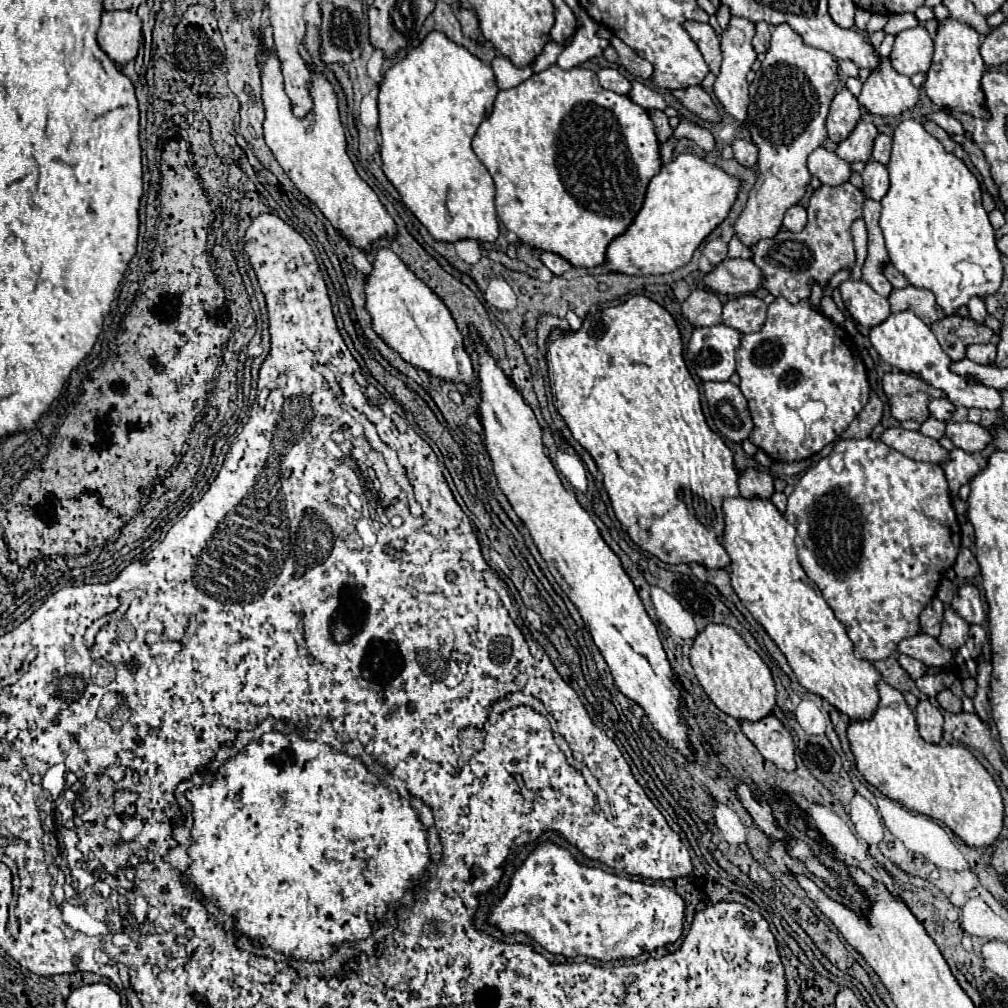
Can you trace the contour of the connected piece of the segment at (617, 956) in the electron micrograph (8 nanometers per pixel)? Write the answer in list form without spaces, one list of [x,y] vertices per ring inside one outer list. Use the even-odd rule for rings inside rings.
[[[548,840],[516,868],[508,890],[496,900],[486,922],[504,936],[524,932],[552,954],[612,962],[674,944],[684,932],[684,918],[686,904],[672,888],[582,866],[570,850]]]

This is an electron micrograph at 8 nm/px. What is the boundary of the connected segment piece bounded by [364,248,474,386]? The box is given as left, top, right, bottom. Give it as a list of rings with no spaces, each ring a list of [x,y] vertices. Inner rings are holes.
[[[378,248],[372,272],[364,280],[366,312],[372,318],[372,330],[410,366],[424,370],[432,378],[464,382],[472,386],[474,366],[466,352],[462,332],[450,310],[432,294],[432,288],[416,278],[412,270],[390,250]]]

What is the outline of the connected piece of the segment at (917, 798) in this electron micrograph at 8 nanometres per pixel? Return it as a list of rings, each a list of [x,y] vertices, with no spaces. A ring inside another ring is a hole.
[[[880,682],[878,690],[880,704],[874,718],[848,726],[858,772],[890,800],[946,824],[966,846],[992,846],[1004,828],[1004,804],[994,778],[964,746],[924,742],[904,696],[886,682]]]

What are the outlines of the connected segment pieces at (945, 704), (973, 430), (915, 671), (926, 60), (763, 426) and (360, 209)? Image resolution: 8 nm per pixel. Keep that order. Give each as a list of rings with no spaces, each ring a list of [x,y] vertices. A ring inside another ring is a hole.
[[[945,689],[937,695],[937,701],[941,708],[953,712],[960,713],[963,711],[962,702],[955,696],[950,689]]]
[[[948,422],[946,428],[946,438],[950,438],[958,448],[966,452],[980,452],[984,446],[988,446],[996,436],[988,428],[974,424],[974,422]]]
[[[898,654],[898,662],[900,662],[900,666],[910,674],[912,680],[918,680],[918,678],[926,672],[926,666],[924,666],[920,660],[916,660],[916,658],[910,658],[910,656],[904,656],[904,654]]]
[[[914,26],[910,30],[902,30],[896,36],[890,62],[892,68],[904,76],[914,76],[918,72],[928,72],[932,64],[934,42],[924,26]]]
[[[776,298],[768,306],[768,318],[760,332],[744,334],[736,352],[736,372],[740,374],[740,390],[748,400],[752,414],[752,434],[748,440],[778,462],[802,462],[818,454],[826,444],[840,438],[850,422],[860,414],[870,398],[866,366],[858,356],[850,334],[836,326],[830,318],[810,306],[810,300],[790,304],[786,298]]]
[[[260,42],[256,64],[260,66],[262,102],[266,112],[264,140],[294,186],[308,196],[332,222],[332,226],[352,240],[360,250],[368,250],[370,244],[382,236],[394,236],[396,224],[392,216],[386,212],[376,192],[358,176],[352,160],[346,154],[346,136],[340,122],[338,96],[328,78],[322,72],[316,72],[314,64],[308,64],[308,70],[312,70],[314,108],[304,118],[296,118],[292,114],[290,98],[284,92],[284,78],[276,50],[268,50],[266,44]]]

